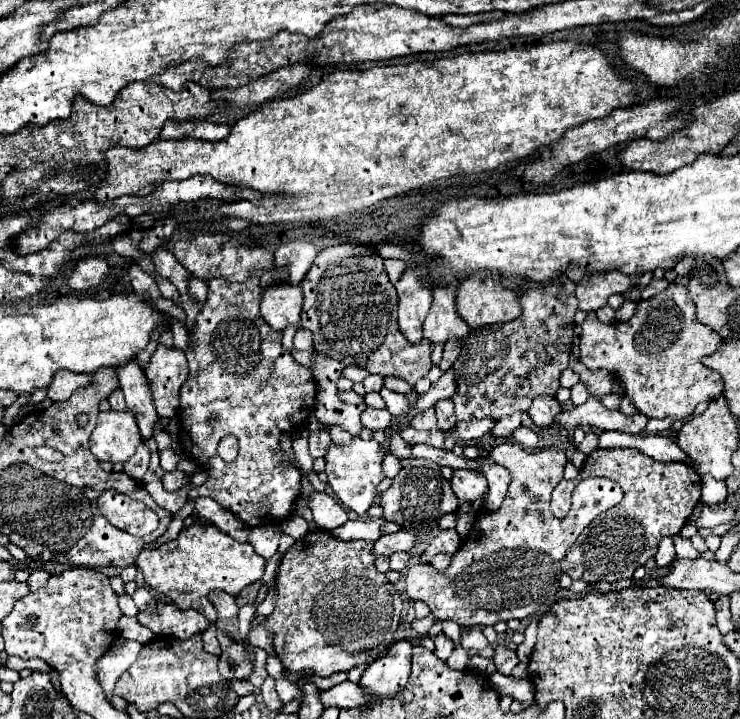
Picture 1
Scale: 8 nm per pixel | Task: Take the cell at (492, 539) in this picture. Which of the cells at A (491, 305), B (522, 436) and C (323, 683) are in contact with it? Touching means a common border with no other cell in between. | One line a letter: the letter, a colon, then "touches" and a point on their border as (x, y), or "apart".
A: apart
B: touches (523, 446)
C: apart

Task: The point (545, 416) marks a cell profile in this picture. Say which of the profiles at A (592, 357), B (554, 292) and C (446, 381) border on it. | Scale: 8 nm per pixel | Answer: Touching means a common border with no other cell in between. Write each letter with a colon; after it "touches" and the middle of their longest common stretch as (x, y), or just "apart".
A: apart
B: touches (538, 395)
C: apart

